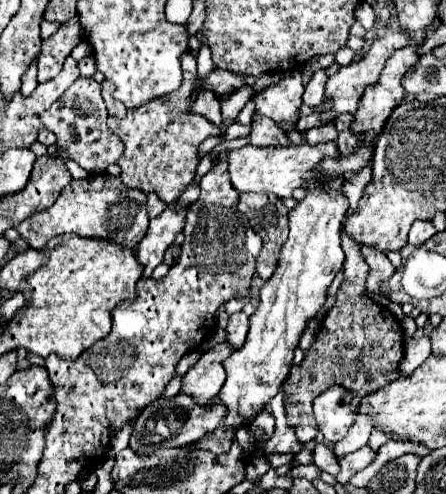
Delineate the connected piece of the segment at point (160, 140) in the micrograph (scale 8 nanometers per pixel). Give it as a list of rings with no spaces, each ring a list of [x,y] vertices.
[[[183,53],[181,57],[183,67],[183,83],[177,91],[163,95],[161,99],[151,99],[143,107],[129,109],[125,119],[109,117],[109,129],[123,141],[125,151],[117,159],[121,167],[121,181],[131,187],[139,189],[145,195],[157,193],[163,203],[173,203],[181,197],[185,187],[195,177],[197,169],[197,147],[211,135],[221,135],[221,129],[209,123],[205,117],[189,113],[191,103],[187,101],[191,93],[191,85],[197,79],[197,59],[191,53]]]

